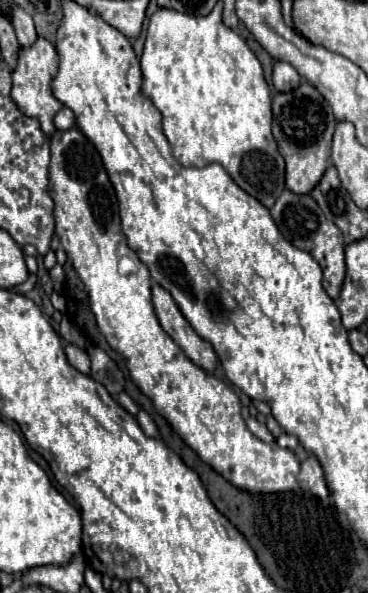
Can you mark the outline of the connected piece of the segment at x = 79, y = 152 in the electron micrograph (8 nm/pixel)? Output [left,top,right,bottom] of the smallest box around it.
[50,129,300,495]

